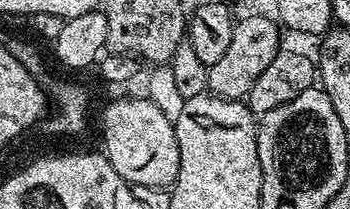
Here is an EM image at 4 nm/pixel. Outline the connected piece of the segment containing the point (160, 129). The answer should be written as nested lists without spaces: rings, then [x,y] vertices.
[[[146,95],[141,97],[118,97],[102,113],[102,146],[101,152],[112,163],[116,175],[120,175],[130,186],[143,185],[164,189],[173,186],[180,171],[180,147],[176,143],[174,122],[170,121],[164,112],[156,107]]]

